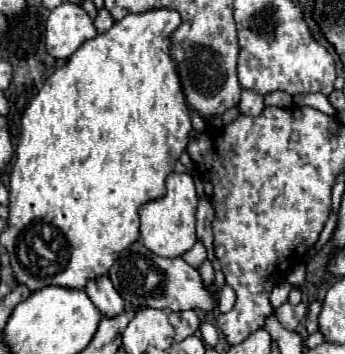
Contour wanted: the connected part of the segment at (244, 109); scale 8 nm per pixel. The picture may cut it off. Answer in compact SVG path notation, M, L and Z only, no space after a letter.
M242 91L242 99L238 103L238 111L242 115L260 115L264 109L264 97L254 91Z

